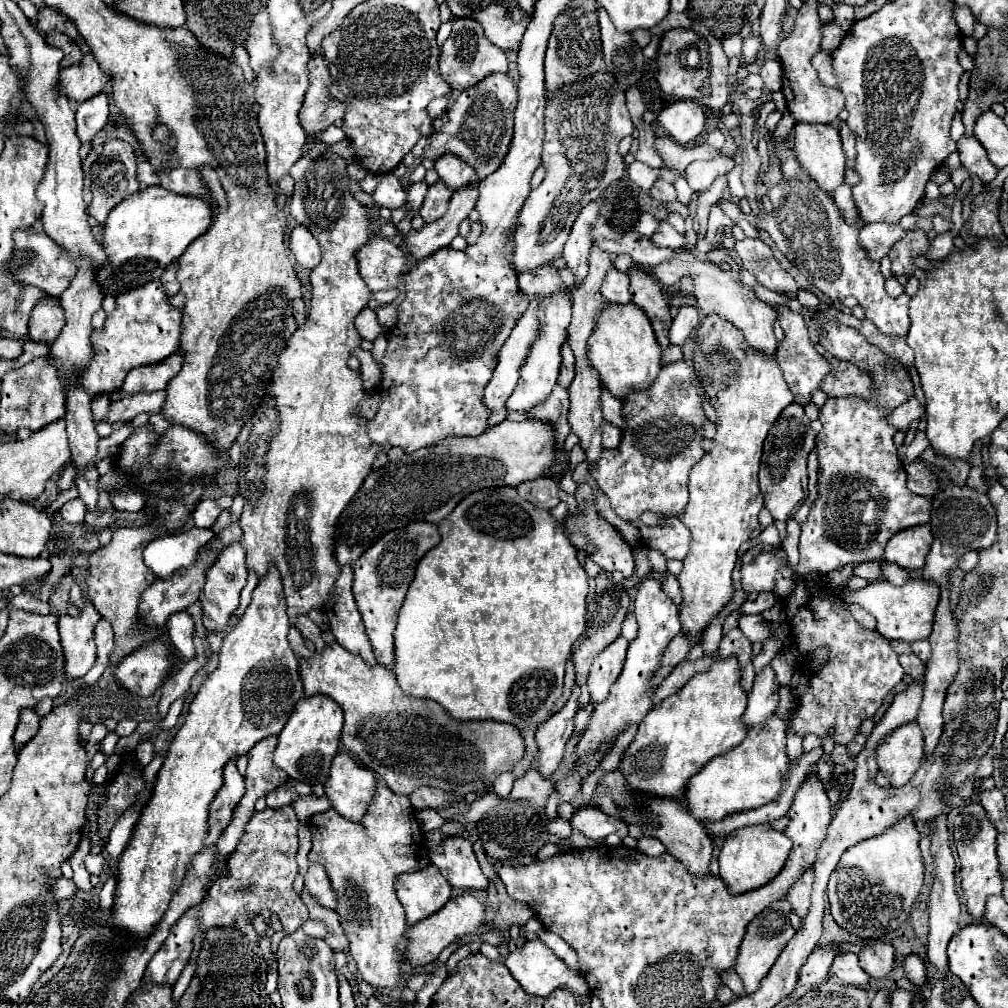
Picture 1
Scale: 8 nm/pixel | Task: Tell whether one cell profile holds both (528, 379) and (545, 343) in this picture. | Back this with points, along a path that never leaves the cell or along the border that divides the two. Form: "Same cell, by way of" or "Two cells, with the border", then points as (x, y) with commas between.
Same cell, by way of (538, 361)

